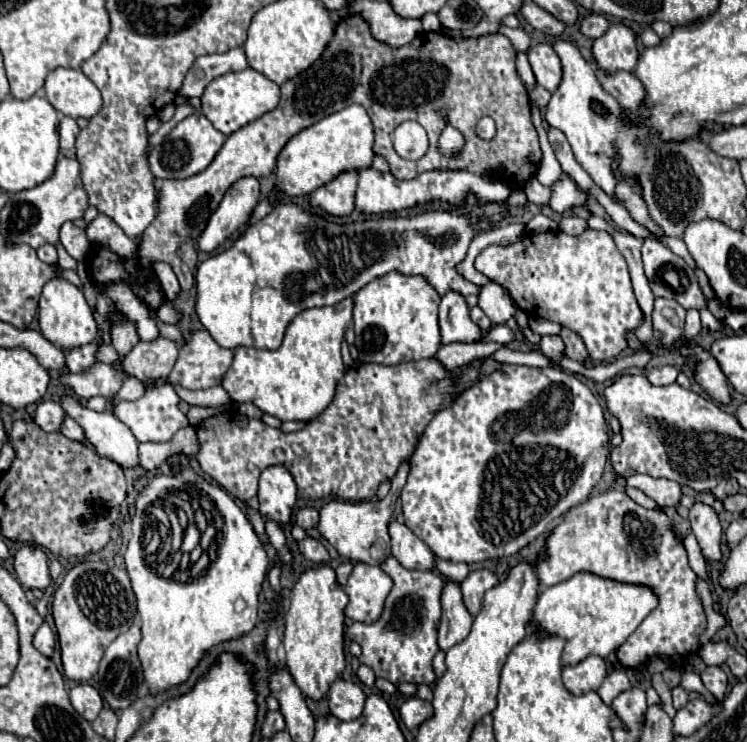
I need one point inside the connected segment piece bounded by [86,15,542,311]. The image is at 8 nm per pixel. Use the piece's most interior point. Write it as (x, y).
(470, 77)

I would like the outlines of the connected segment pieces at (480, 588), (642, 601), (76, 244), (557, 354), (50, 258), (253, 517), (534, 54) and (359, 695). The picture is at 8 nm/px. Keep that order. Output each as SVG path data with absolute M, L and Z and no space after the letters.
M490 569L470 571L468 577L460 583L462 595L464 595L464 605L466 605L466 609L470 611L472 617L476 617L476 613L480 613L484 593L488 589L492 589L494 585L498 585L498 577Z
M576 573L568 581L562 581L558 585L548 587L540 597L534 607L532 619L540 623L540 627L546 633L554 633L566 639L566 647L562 651L562 663L564 665L576 665L576 661L582 661L588 655L600 655L608 657L612 651L616 651L636 629L638 625L646 619L648 613L652 613L658 607L658 597L656 593L646 587L646 585L630 585L630 583L620 583L614 579L606 579L594 573Z
M66 221L62 225L62 229L60 229L60 241L62 241L66 253L72 255L78 261L82 261L88 255L88 251L90 251L90 241L86 237L86 231L76 227L70 221Z
M542 335L538 349L548 355L550 359L560 359L562 351L564 351L564 343L560 341L558 335Z
M42 245L42 247L38 247L38 257L40 257L44 263L54 265L54 261L58 261L56 247L54 247L54 245Z
M247 507L247 514L249 515L249 520L258 535L259 539L263 544L269 543L268 537L264 529L264 521L257 510L254 510L251 507Z
M538 43L528 49L528 59L532 65L532 71L536 75L536 81L548 89L554 91L560 85L562 69L560 69L560 59L552 45L548 43Z
M336 679L328 689L328 705L334 717L342 721L352 721L360 717L364 709L364 691L360 685L344 679Z

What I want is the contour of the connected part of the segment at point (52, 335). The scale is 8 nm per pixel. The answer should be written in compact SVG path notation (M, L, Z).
M60 277L50 279L40 295L40 307L38 307L38 321L40 321L40 331L42 335L56 347L60 349L74 349L80 345L88 345L92 341L96 341L98 337L98 329L96 329L96 321L92 317L92 309L86 303L82 291Z

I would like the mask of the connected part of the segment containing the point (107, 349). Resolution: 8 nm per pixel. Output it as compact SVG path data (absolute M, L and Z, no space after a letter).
M100 343L98 345L98 351L96 351L96 359L100 361L100 363L114 363L116 359L118 359L118 355L116 355L116 351L112 349L112 345L104 345L104 343Z

